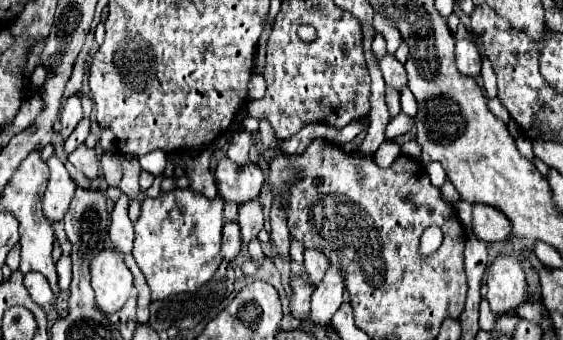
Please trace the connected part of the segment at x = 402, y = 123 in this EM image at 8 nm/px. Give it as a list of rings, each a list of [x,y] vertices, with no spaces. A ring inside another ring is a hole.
[[[399,114],[391,118],[389,124],[385,126],[385,138],[397,138],[401,134],[407,134],[411,126],[413,126],[413,118],[409,118],[407,114]]]

